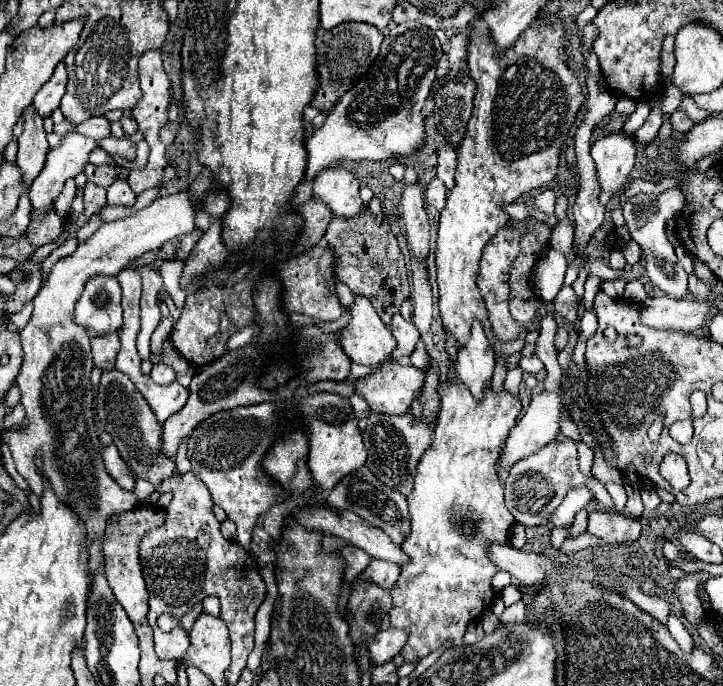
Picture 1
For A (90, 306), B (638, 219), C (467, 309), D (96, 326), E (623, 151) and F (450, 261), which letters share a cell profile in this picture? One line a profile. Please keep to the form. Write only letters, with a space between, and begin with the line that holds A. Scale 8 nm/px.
A D
B
C F
E

